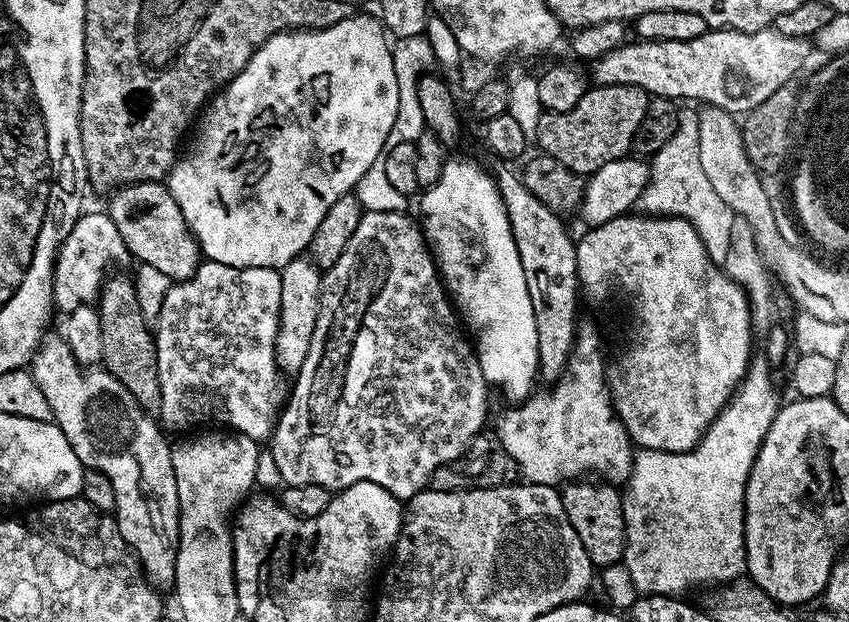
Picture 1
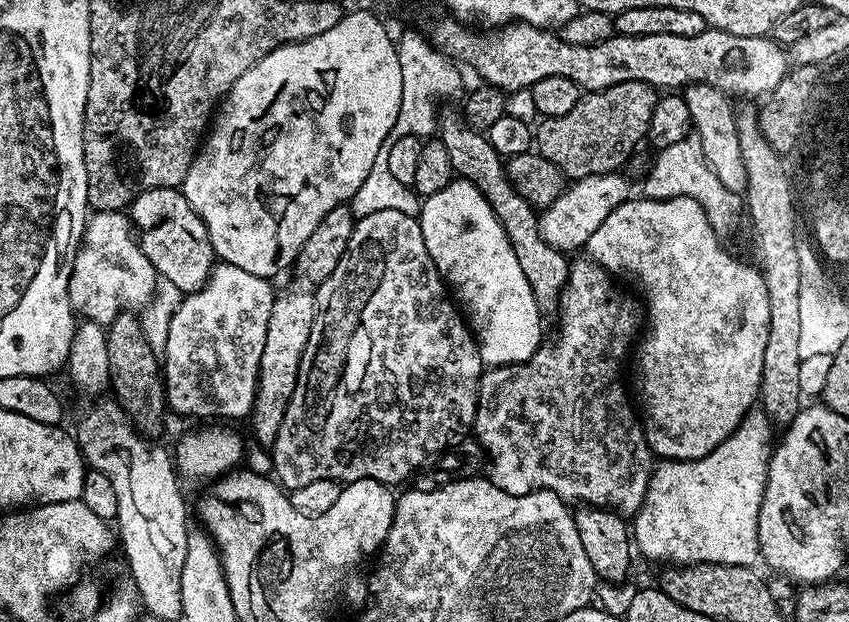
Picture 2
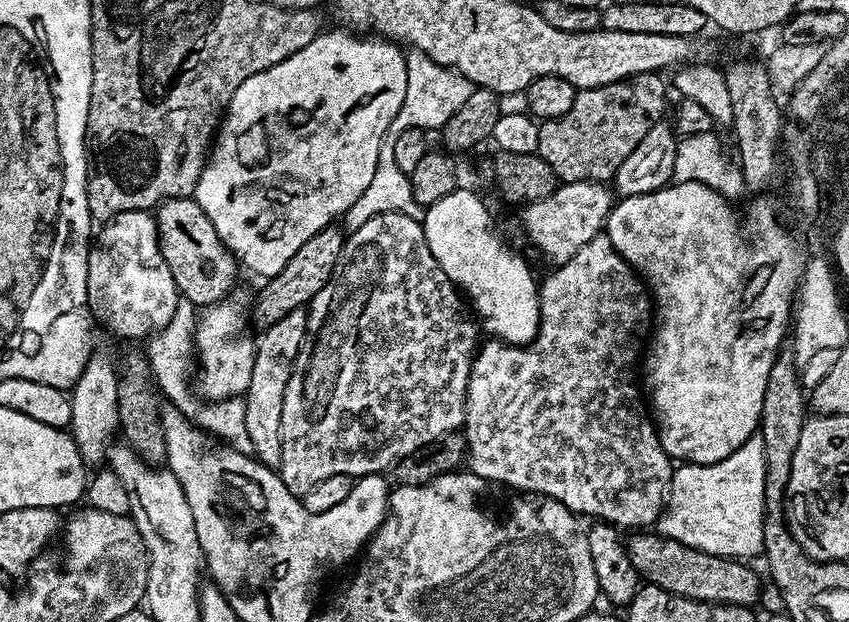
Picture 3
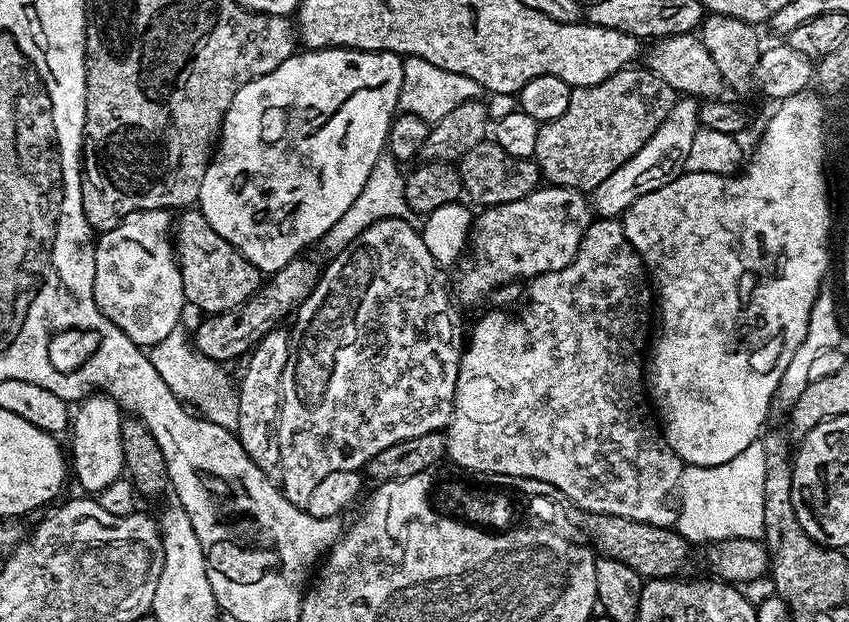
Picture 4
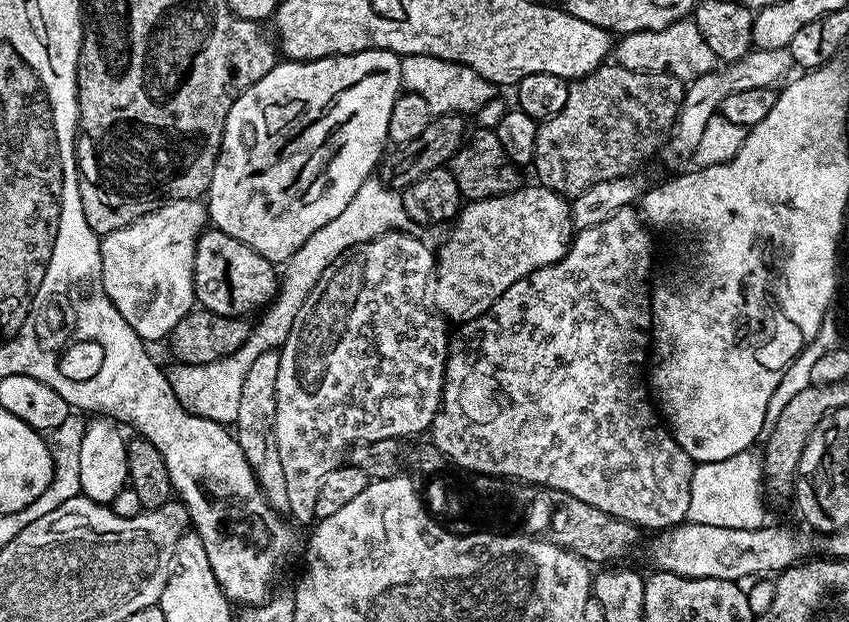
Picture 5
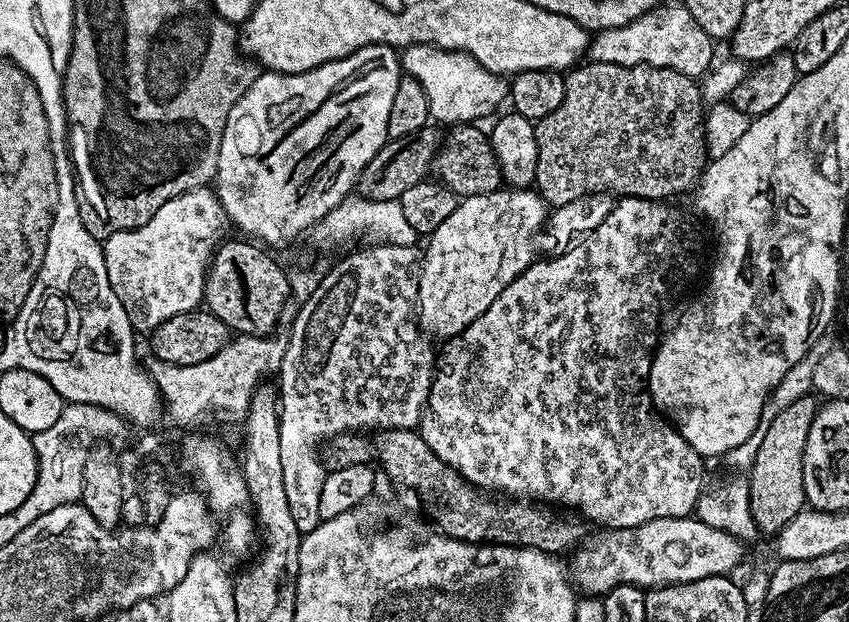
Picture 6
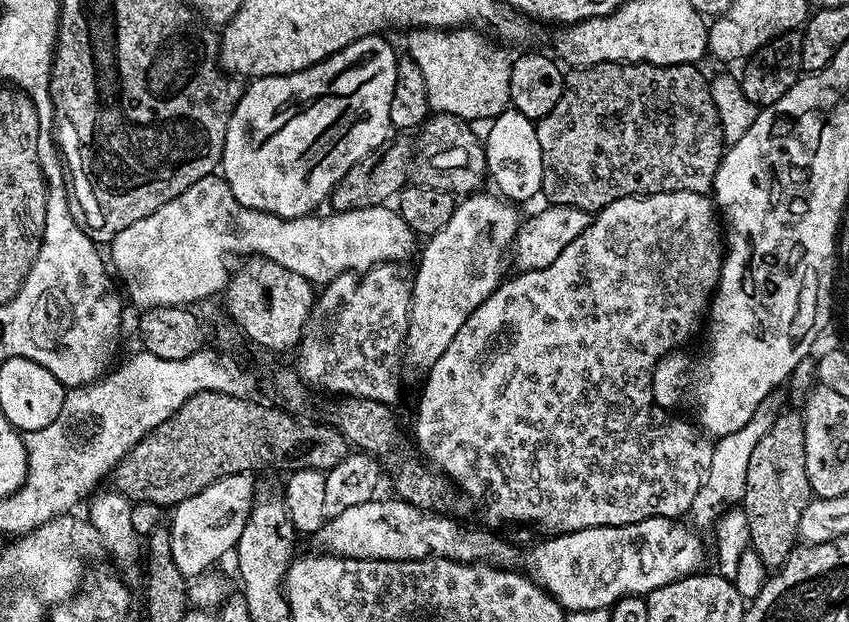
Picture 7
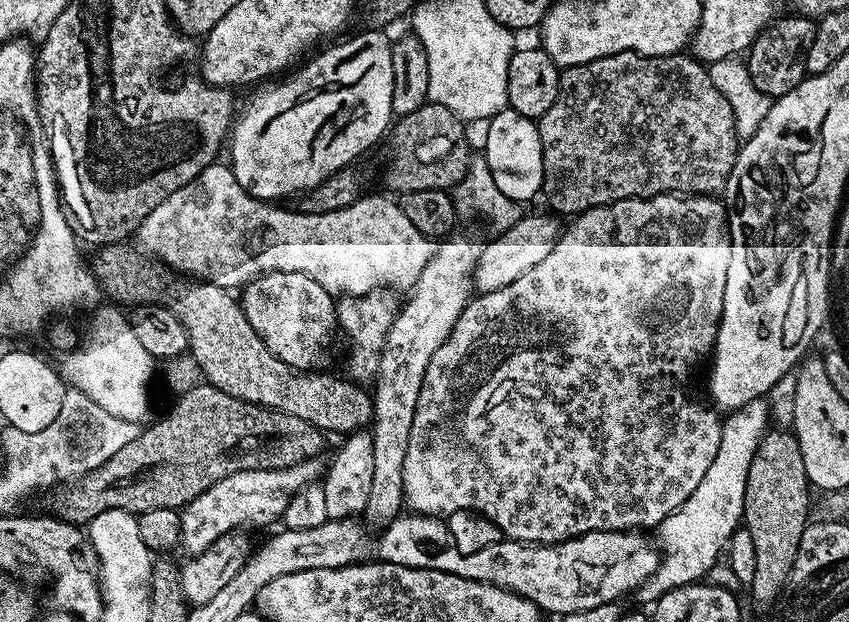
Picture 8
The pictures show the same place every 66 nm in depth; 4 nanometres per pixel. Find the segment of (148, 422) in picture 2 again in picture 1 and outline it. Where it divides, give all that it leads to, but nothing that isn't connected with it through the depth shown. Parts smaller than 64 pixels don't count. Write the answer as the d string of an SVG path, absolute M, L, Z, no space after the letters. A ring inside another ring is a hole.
M109 275L98 297L98 311L102 328L102 368L110 373L134 398L145 412L152 414L160 406L160 383L158 382L158 354L153 329L142 316L138 306L133 277Z

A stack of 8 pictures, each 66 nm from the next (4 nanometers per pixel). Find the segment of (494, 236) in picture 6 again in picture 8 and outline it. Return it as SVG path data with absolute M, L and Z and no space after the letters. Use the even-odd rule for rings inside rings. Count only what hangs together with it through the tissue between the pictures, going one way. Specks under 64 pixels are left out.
M449 237L437 245L434 258L409 293L406 304L401 305L387 332L379 370L374 378L373 423L370 428L374 450L374 474L371 476L370 494L362 518L372 526L382 528L401 515L404 506L403 466L412 419L415 417L422 378L425 377L434 351L457 329L462 310L474 296L474 274L480 260L481 245L466 238Z

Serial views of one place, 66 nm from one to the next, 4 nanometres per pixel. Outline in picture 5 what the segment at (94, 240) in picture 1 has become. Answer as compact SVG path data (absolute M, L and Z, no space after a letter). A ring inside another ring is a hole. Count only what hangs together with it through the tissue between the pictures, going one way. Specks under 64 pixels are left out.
M203 199L170 200L122 230L103 233L100 242L102 286L110 302L114 302L118 314L122 314L126 322L130 322L130 330L134 330L134 334L138 334L141 340L153 342L152 340L162 339L163 341L171 335L178 322L193 310L196 304L194 290L196 243L199 242L201 234L206 231L208 223L208 209Z

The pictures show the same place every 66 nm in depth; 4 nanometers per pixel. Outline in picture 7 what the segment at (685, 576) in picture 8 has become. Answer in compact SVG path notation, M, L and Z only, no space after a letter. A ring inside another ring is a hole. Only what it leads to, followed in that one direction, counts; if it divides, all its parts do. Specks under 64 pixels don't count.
M779 391L771 392L762 402L758 402L758 410L754 410L754 418L742 426L742 430L734 430L734 434L719 437L715 441L712 449L712 465L704 478L704 484L694 494L694 502L690 509L691 523L697 529L710 529L717 523L728 509L735 508L741 503L743 492L746 490L746 470L750 461L750 454L754 451L754 446L758 445L762 436L767 434L770 426L780 414L785 411L785 397L780 397Z

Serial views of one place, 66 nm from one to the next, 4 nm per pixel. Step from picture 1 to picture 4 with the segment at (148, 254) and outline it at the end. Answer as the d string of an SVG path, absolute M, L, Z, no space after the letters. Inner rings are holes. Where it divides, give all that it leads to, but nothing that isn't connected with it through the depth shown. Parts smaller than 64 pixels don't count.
M184 210L179 213L174 224L174 251L182 274L185 301L191 307L193 304L194 307L201 308L204 314L234 311L261 288L262 273L233 244L226 242L226 238L222 238L218 230L214 230L210 222L206 222L199 210Z

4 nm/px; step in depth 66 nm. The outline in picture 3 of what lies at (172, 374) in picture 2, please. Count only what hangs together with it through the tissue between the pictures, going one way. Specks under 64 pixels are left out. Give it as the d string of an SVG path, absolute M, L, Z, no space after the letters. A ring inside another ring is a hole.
M237 294L229 295L216 304L205 307L199 313L195 323L195 355L198 357L198 374L200 370L200 388L203 399L207 401L224 400L232 397L243 397L250 386L250 374L254 370L256 346L253 337L248 337L250 328L250 308Z

